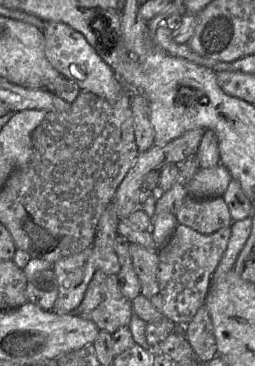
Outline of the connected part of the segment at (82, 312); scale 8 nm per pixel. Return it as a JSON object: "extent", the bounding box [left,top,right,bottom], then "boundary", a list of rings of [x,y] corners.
{"extent":[76,270,133,335],"boundary":[[[96,270],[76,313],[112,335],[121,327],[129,327],[133,310],[131,301],[121,291],[117,275]]]}

